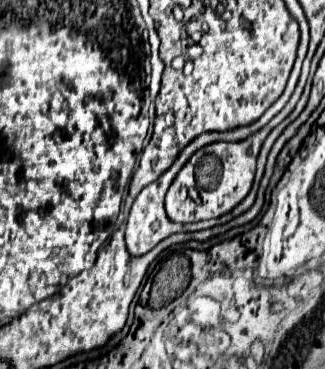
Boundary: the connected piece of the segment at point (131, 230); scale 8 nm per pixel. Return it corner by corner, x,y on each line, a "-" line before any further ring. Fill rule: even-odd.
181,150
175,164
171,164
171,168
167,172
163,172
163,176
159,176
155,182
151,182
149,186
145,186
139,196
135,198
133,206
131,206
131,212
129,212
129,218
127,218
127,230
125,230
125,242
127,242
127,250
133,254
133,256
141,256
145,252
149,252
157,242
161,242
163,238
167,238
169,234
175,234
175,232
191,232
189,226
185,224
175,224
171,220
167,220
167,214
165,214
165,208
163,208
163,196
171,184
171,180
175,178
175,174
179,172
179,168
187,162
189,158
185,156
185,152

